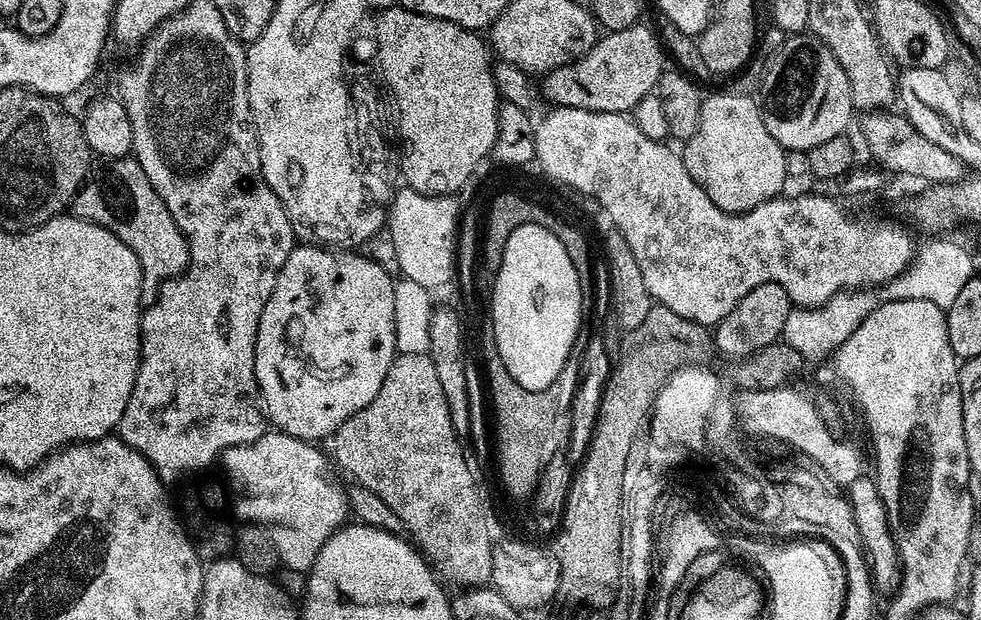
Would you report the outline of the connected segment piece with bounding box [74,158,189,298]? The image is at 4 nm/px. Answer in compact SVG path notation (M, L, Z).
M135 158L101 163L83 185L82 192L92 200L77 199L74 204L75 215L92 224L101 224L119 240L126 242L130 250L134 250L144 275L142 293L145 297L155 297L160 285L184 273L189 262L184 232L174 222L170 210L166 210L162 198L158 198L154 186L150 186L146 170L142 170Z

